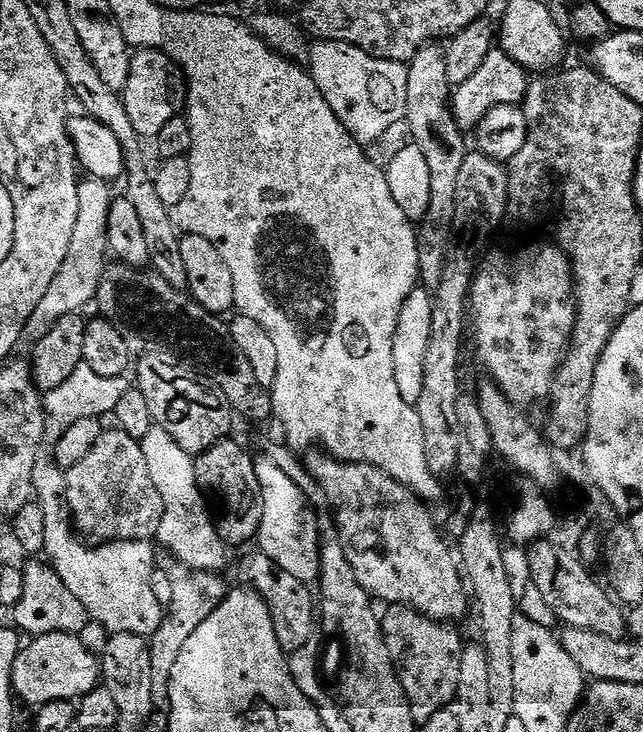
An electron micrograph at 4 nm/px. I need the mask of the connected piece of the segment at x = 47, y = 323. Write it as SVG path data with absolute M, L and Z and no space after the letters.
M81 186L78 190L78 220L74 222L74 234L70 238L70 248L58 274L54 274L54 282L50 282L50 290L46 290L46 298L38 302L38 308L24 325L23 335L35 342L49 332L58 318L79 313L79 308L91 305L96 298L96 287L100 276L106 267L106 241L104 239L104 226L108 219L108 206L110 195L107 187Z

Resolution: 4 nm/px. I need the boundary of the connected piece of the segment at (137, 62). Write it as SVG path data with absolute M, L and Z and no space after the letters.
M153 48L137 49L131 58L130 71L126 78L126 86L120 93L124 109L136 133L141 139L154 140L161 132L162 126L179 113L178 102L182 100L182 78L179 69L164 52L154 51Z

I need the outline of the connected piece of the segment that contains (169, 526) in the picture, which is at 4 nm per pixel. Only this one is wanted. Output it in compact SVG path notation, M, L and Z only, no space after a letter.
M157 424L146 430L146 434L140 439L140 445L142 455L146 458L146 470L150 470L154 486L158 486L158 494L164 507L155 539L160 540L162 547L172 551L177 565L195 572L219 573L220 567L228 560L229 549L218 534L205 496L200 493L194 474L196 462L193 453L182 450L182 446L178 446L178 442L174 442L174 438L170 438L170 434L166 434L166 430L162 430L162 426Z

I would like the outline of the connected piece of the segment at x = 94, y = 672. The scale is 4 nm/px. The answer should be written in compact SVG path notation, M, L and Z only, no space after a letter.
M46 633L29 639L12 663L12 691L31 706L59 700L79 701L101 683L101 661L84 648L79 635Z

